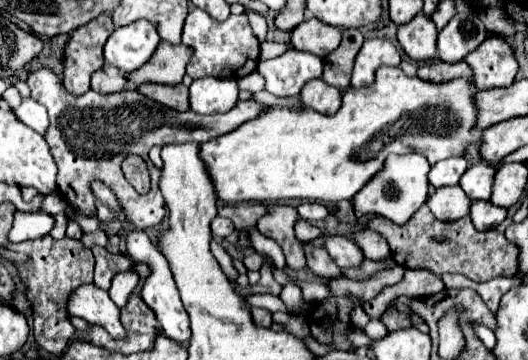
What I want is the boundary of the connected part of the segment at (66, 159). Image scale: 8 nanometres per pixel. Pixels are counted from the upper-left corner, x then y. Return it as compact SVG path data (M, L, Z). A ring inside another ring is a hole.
M50 69L34 71L28 77L28 87L32 91L32 99L36 99L48 109L50 125L44 133L44 139L58 165L56 181L64 197L66 197L64 189L72 189L74 197L70 199L70 203L76 209L80 209L80 213L84 213L86 217L92 217L96 215L96 205L86 205L86 203L94 203L94 193L90 189L90 183L100 181L114 191L122 211L112 221L100 223L100 229L108 237L124 235L134 229L142 231L142 229L160 225L160 221L164 219L166 203L158 189L158 175L154 175L154 165L148 159L148 151L154 145L184 143L184 141L206 143L218 135L230 133L238 125L258 117L264 111L264 107L254 101L238 101L236 107L224 115L198 115L192 111L180 113L148 99L146 95L138 93L138 89L132 85L128 85L120 93L102 95L102 93L88 91L84 95L72 95L64 89L58 75ZM130 153L140 155L148 163L150 181L152 181L148 195L138 195L138 192L125 180L120 169L122 157Z

